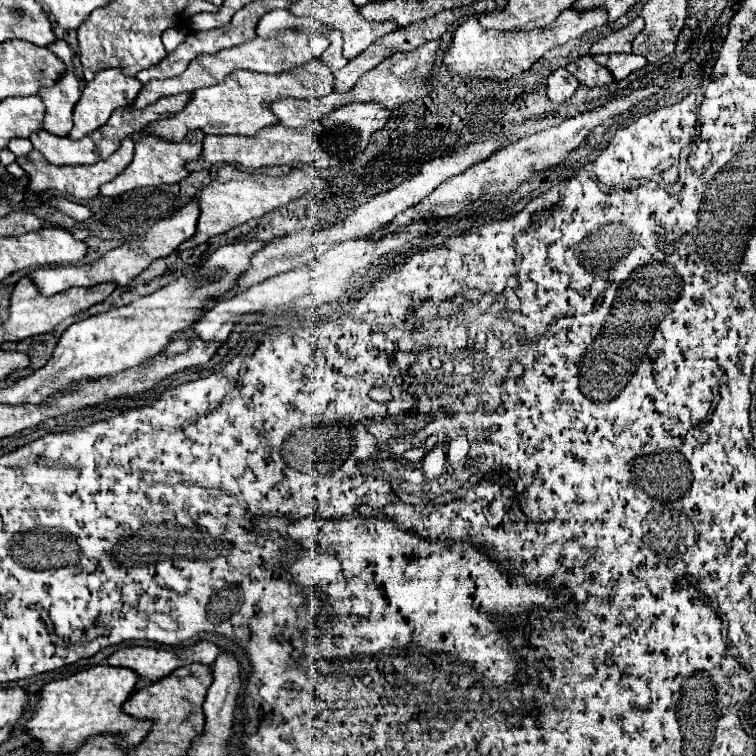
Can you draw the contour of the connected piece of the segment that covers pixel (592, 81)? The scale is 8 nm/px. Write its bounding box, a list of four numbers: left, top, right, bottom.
[567,54,613,88]

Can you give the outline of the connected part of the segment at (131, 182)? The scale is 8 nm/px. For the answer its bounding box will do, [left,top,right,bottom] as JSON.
[99,130,205,196]

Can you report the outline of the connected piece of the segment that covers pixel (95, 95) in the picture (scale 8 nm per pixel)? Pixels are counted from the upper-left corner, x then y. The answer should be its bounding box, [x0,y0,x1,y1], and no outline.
[69,68,141,140]

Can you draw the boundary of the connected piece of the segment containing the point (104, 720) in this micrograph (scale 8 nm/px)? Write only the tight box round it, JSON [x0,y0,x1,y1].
[27,666,151,752]

